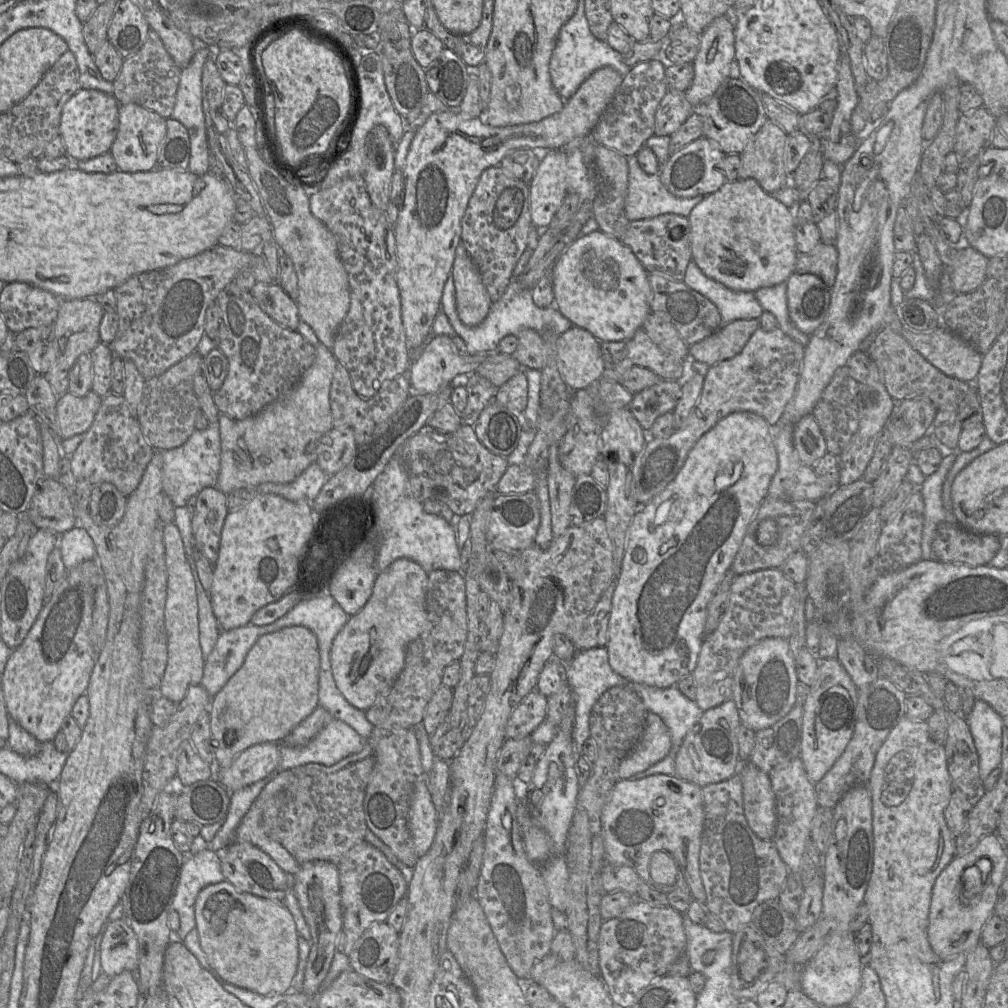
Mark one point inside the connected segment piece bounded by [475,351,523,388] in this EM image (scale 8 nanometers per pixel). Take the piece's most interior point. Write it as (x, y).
(498, 368)

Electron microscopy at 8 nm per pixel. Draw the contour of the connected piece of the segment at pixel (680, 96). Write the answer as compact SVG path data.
M668 89L655 113L655 136L671 136L694 112L685 93Z

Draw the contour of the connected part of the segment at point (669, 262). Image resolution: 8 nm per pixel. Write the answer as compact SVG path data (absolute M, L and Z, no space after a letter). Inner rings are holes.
M666 213L653 218L630 221L621 242L628 246L648 273L660 273L682 281L692 260L688 217Z

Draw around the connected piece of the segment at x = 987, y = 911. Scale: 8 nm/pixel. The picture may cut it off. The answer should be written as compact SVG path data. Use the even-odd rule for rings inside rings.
M995 833L988 834L980 839L970 851L962 855L956 855L936 878L931 892L927 937L932 950L940 958L952 958L958 954L967 953L980 943L981 931L989 918L994 914L997 892L1003 879L1007 875L1007 856L1005 848L1006 846ZM981 858L987 858L991 862L989 875L980 893L969 900L962 900L962 897L964 897L962 894L962 873L966 868L976 865Z

